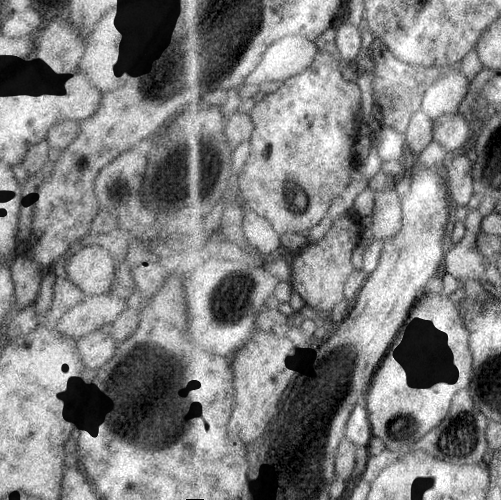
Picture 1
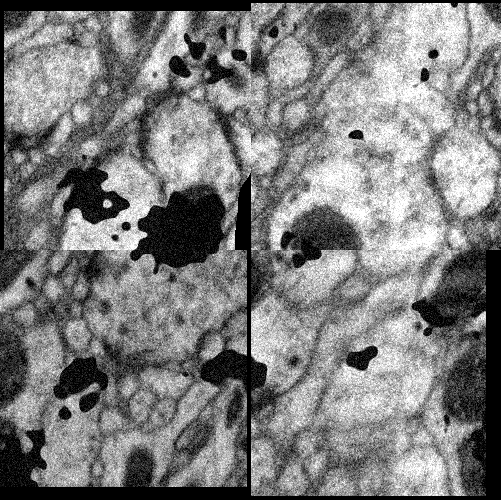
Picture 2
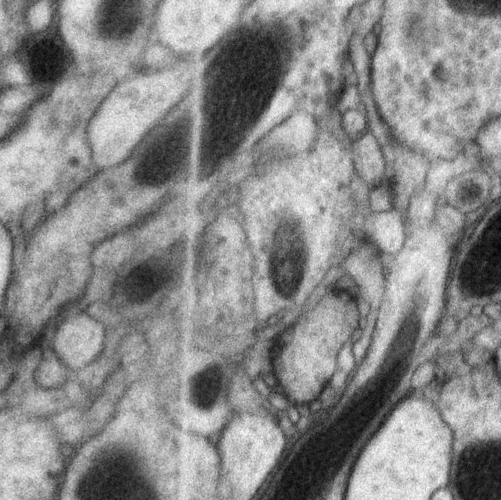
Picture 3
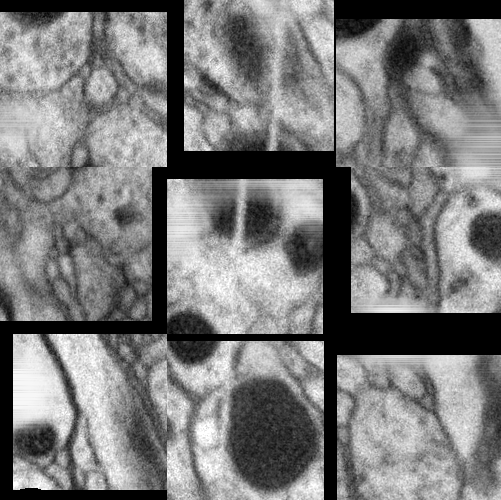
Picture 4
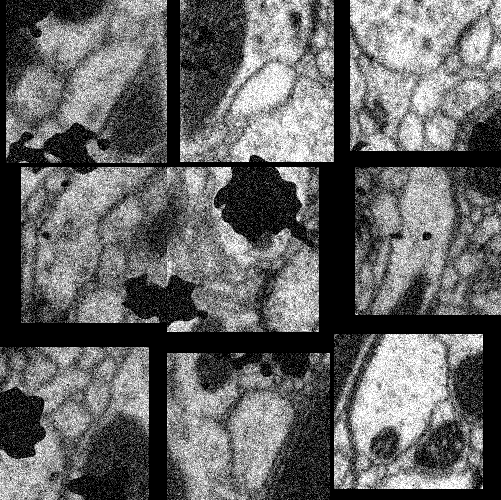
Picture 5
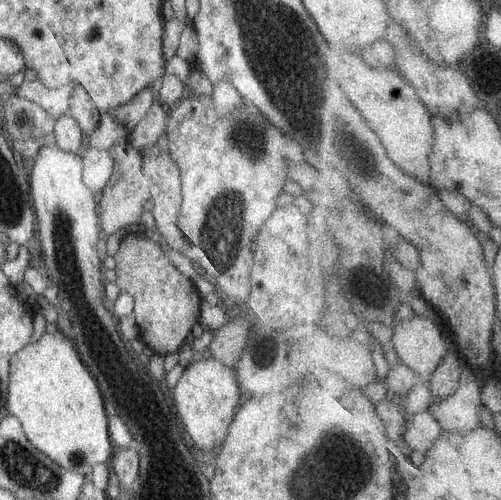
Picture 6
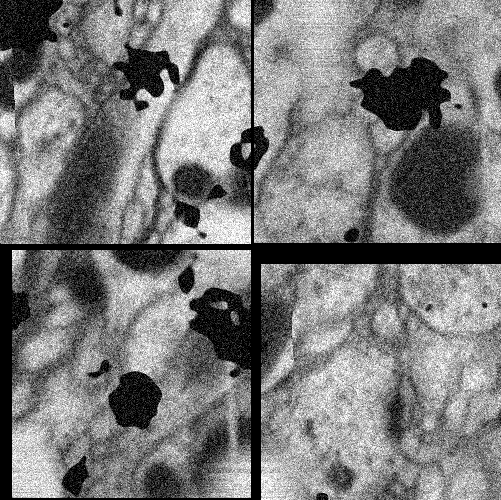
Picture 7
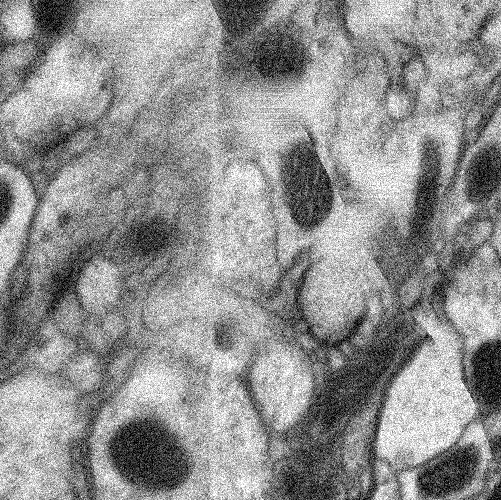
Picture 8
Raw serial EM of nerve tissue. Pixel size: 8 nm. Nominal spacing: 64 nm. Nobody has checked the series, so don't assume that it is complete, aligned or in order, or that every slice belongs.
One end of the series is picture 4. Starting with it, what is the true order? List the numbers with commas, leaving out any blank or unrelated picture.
4, 7, 1, 5, 3, 6, 8, 2

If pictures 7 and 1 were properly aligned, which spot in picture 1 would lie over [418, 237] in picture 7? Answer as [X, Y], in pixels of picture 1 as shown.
[126, 451]

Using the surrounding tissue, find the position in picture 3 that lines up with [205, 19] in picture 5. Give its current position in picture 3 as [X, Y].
[238, 63]

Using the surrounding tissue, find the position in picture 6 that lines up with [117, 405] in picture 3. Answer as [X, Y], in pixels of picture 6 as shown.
[370, 405]

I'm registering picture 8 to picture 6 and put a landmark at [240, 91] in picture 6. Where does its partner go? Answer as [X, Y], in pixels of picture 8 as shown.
[287, 21]

